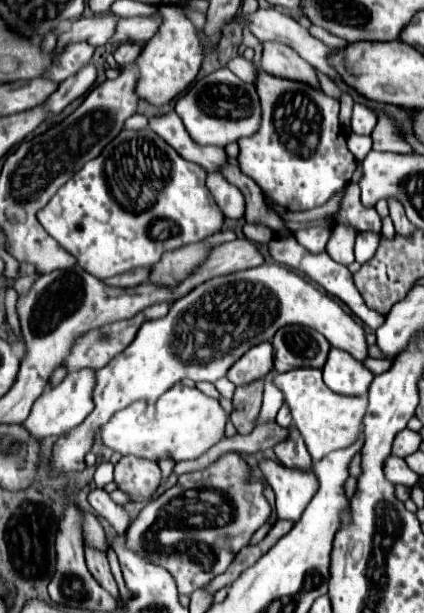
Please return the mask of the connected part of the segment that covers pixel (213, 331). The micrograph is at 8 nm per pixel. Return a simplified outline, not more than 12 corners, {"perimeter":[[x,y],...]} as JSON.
{"perimeter":[[288,267],[208,279],[96,373],[96,407],[58,439],[84,471],[94,433],[184,377],[214,383],[284,325],[358,361],[364,329]]}

